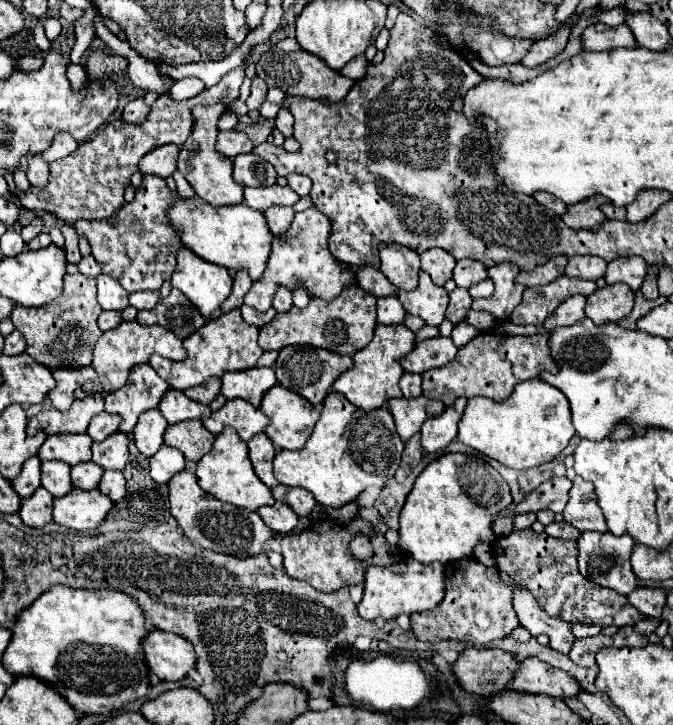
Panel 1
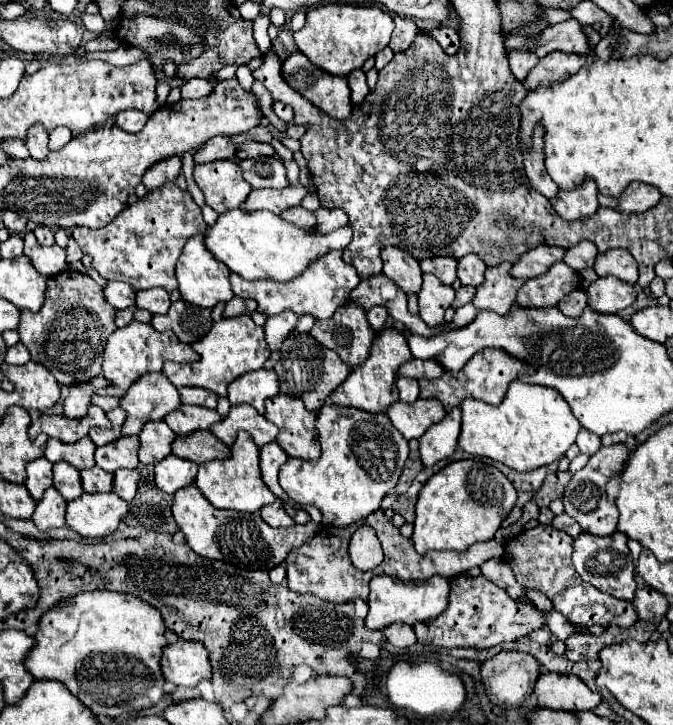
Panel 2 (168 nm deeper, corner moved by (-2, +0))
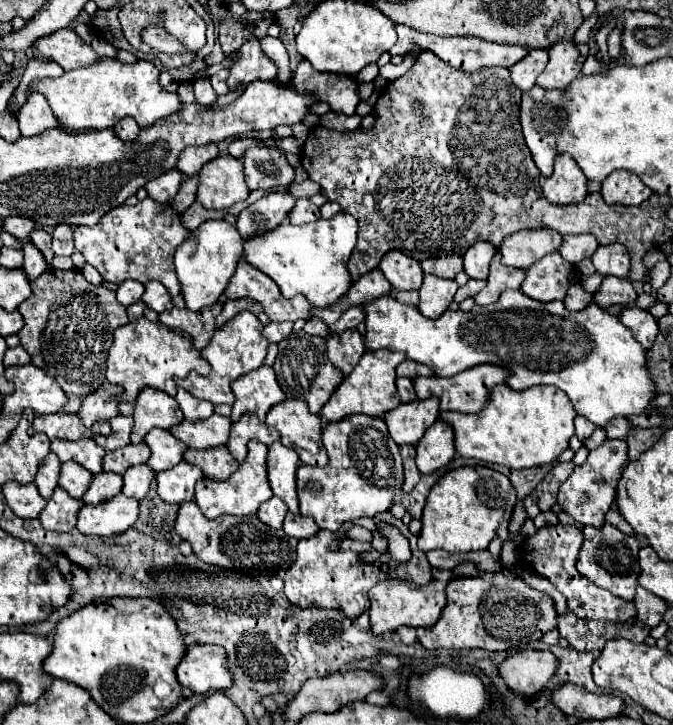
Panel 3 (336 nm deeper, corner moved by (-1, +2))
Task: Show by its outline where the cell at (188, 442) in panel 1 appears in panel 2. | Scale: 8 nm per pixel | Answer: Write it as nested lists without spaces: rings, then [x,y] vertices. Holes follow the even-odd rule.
[[[196,431],[190,437],[178,437],[172,443],[172,453],[176,457],[182,457],[200,465],[214,459],[230,457],[230,447],[218,441],[210,431]]]

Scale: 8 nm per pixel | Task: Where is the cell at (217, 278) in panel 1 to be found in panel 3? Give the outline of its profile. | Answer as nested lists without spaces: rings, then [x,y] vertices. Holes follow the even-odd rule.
[[[205,221],[193,231],[193,237],[189,237],[189,241],[185,241],[185,245],[175,253],[175,273],[181,283],[181,295],[191,311],[199,311],[219,299],[235,273],[239,257],[241,235],[233,225],[225,221]]]

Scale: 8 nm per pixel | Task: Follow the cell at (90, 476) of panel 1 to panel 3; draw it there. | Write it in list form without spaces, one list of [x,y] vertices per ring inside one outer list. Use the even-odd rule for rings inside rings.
[[[101,471],[101,473],[93,475],[91,485],[89,485],[87,493],[83,495],[83,501],[91,503],[91,505],[97,505],[105,499],[115,497],[119,491],[121,491],[121,475]]]

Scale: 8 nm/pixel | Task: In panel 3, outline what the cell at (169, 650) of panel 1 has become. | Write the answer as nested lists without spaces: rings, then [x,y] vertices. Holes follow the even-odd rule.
[[[189,645],[175,673],[177,681],[193,693],[227,689],[231,685],[229,669],[225,669],[225,649],[217,645]]]

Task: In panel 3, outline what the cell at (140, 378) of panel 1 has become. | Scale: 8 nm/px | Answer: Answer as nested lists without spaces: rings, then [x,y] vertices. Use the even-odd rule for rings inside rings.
[[[147,387],[137,395],[133,419],[135,427],[131,433],[131,443],[141,443],[149,429],[169,429],[171,425],[183,421],[183,413],[171,395],[161,393],[161,389]]]

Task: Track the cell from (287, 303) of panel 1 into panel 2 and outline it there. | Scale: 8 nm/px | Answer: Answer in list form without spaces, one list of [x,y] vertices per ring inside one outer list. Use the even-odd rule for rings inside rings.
[[[284,311],[280,315],[268,317],[268,321],[264,323],[264,333],[266,333],[266,343],[270,347],[270,351],[280,351],[282,341],[292,333],[292,329],[296,327],[298,315],[294,315],[292,311]]]

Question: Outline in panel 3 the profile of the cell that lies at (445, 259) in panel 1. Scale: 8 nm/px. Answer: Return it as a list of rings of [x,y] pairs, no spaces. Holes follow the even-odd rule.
[[[430,257],[420,262],[425,274],[437,275],[443,279],[455,279],[455,275],[463,269],[461,257]]]

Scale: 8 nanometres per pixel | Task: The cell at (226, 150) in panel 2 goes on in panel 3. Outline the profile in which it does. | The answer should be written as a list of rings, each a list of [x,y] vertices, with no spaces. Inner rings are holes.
[[[207,143],[207,145],[201,145],[201,147],[187,147],[183,149],[181,157],[179,157],[179,163],[177,163],[177,169],[183,173],[183,175],[197,175],[199,169],[215,159],[219,155],[219,149],[215,143]]]

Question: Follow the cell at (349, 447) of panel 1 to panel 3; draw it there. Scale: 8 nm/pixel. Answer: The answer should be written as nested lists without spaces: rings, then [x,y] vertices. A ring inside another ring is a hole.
[[[349,415],[343,421],[325,425],[323,443],[329,453],[329,465],[299,465],[297,469],[301,515],[313,517],[321,529],[337,531],[347,521],[357,517],[375,517],[377,513],[387,511],[393,503],[393,495],[403,485],[403,463],[399,445],[389,437],[385,421],[369,415]],[[367,479],[383,479],[383,485]]]

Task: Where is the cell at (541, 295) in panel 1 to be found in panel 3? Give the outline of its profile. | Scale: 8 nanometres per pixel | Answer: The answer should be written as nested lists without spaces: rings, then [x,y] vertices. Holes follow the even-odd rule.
[[[559,253],[545,255],[533,267],[527,269],[527,277],[521,291],[535,301],[555,301],[563,299],[569,287],[577,283],[577,271]]]

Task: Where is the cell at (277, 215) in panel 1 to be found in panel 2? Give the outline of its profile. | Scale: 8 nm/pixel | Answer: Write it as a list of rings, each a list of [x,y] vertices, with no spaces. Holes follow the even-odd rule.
[[[300,205],[292,207],[292,209],[286,209],[280,217],[286,219],[286,221],[290,221],[290,223],[294,223],[294,225],[298,225],[298,227],[302,227],[302,229],[312,229],[316,225],[314,213],[308,211],[308,209],[304,209],[304,207],[300,207]]]

